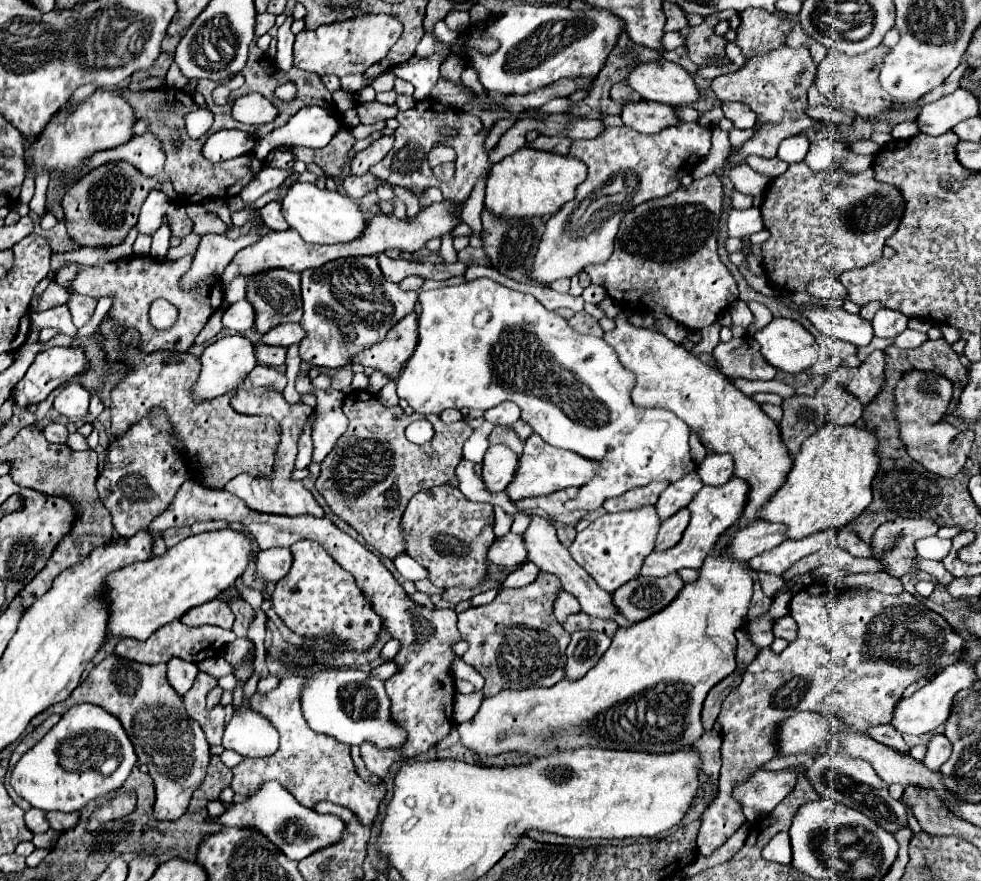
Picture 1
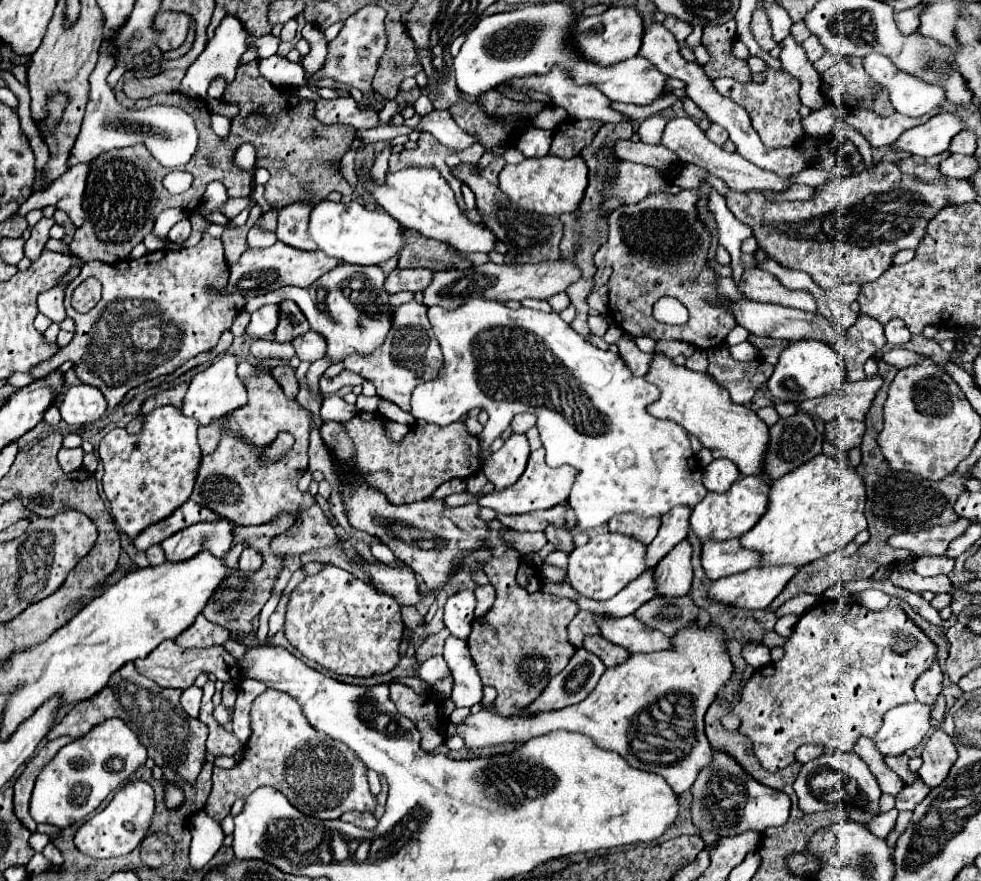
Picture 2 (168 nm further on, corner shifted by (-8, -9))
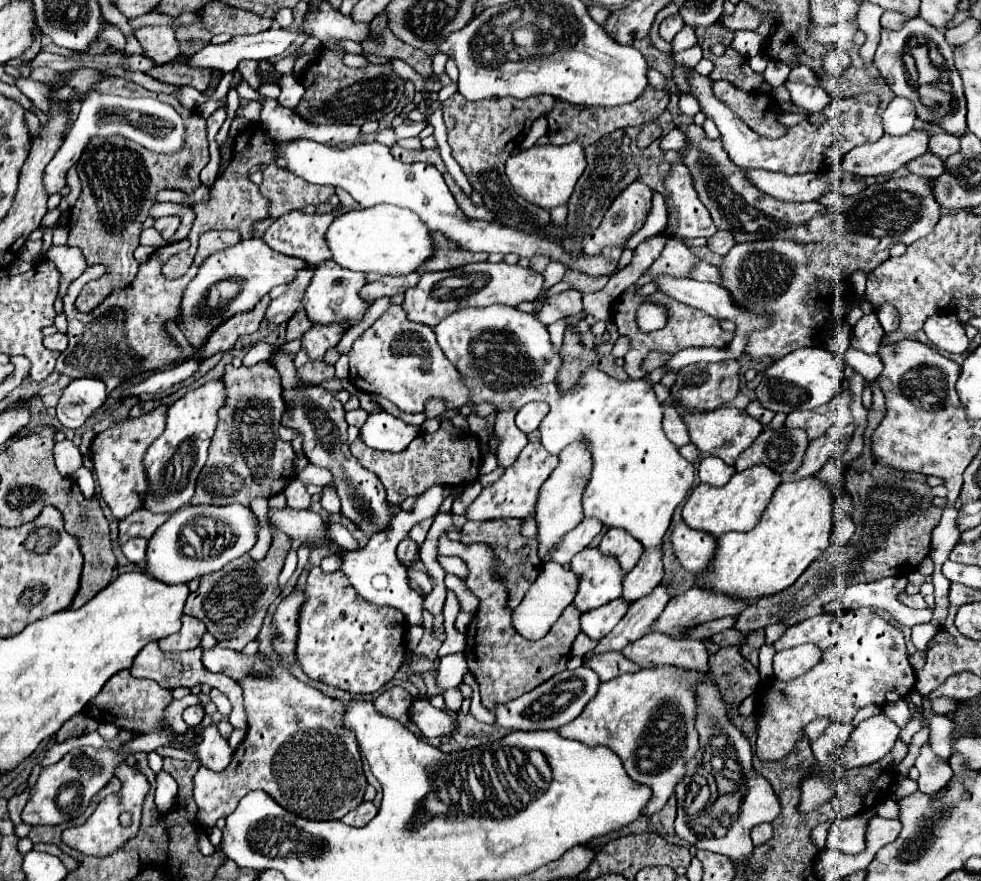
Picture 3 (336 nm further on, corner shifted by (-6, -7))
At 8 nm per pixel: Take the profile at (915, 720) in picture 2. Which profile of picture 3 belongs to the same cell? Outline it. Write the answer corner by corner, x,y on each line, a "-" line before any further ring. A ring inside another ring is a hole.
883,713
859,723
849,741
839,747
839,769
847,771
853,767
867,767
883,759
899,737
899,727

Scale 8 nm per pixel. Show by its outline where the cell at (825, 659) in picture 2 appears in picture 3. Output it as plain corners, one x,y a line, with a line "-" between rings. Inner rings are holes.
865,607
865,609
845,611
845,615
841,615
841,617
835,617
831,613
823,613
823,615
811,617
811,619
805,619
805,621
785,629
785,633
773,643
773,647
775,650
784,650
795,647
795,645
803,645
803,643
815,643
823,653
821,661
799,679
793,679
787,683
769,679
769,681
763,681
757,691
759,693
759,705
757,705
759,721
757,721
755,753
763,761
783,759
793,749
793,743
801,737
801,731
805,729
805,725
817,717
831,717
831,721
851,723
855,713
861,709
861,705
865,707
865,705
873,703
873,705
881,707
885,703
899,701
915,685
915,673
909,663
903,633
897,627
891,627
881,617
877,617
873,613
873,609

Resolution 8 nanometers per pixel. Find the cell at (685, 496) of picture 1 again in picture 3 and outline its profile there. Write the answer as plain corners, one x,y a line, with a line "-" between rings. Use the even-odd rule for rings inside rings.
661,547
655,551
645,551
633,571
629,571
623,579
623,593
621,599
625,603
635,603
637,599
643,599
663,581
663,563
661,563
663,551

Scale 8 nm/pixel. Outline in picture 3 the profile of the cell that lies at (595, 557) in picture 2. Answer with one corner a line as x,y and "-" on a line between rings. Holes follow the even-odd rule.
585,547
579,551
571,561
571,569
581,575
579,591
573,599
573,605
581,613
597,609
621,595
623,571
617,559
609,559
599,549

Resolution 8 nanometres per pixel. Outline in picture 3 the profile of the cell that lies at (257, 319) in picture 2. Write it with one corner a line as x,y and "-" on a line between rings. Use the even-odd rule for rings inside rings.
307,265
305,269
297,271
293,283
289,285
289,289
275,301
271,301
265,319
275,321
277,325
291,319
293,313
297,313
301,309
301,299
305,293
305,287
309,287
309,279
313,277
313,267

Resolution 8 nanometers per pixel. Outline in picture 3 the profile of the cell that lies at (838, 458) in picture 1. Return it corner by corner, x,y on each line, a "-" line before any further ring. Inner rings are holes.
805,477
801,481
781,483
775,489
759,523
751,531
745,531
745,533
729,531
729,533
717,537
715,555
713,555
707,571
695,577
695,587
713,589
717,593
725,593
729,597
743,599
743,601
755,601
755,599
775,595
775,593
787,589
809,567
809,563
815,561
827,549
831,531
833,531
833,503
835,503
835,499
833,499
829,487
823,481
819,481
817,477
-
711,577
735,577
735,581
711,581

